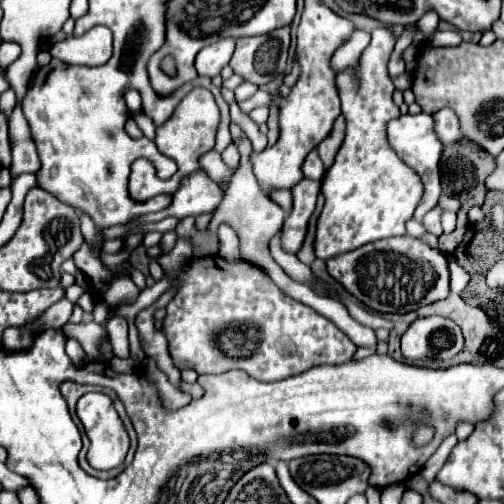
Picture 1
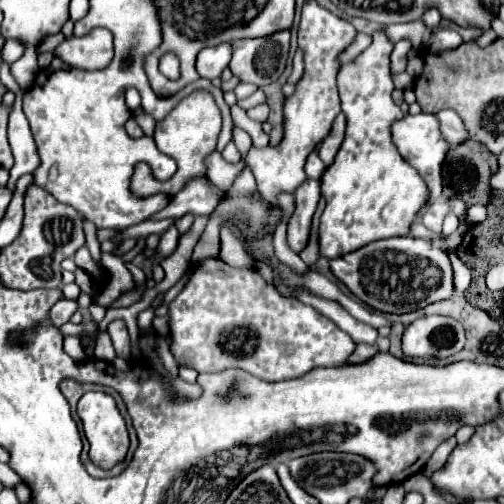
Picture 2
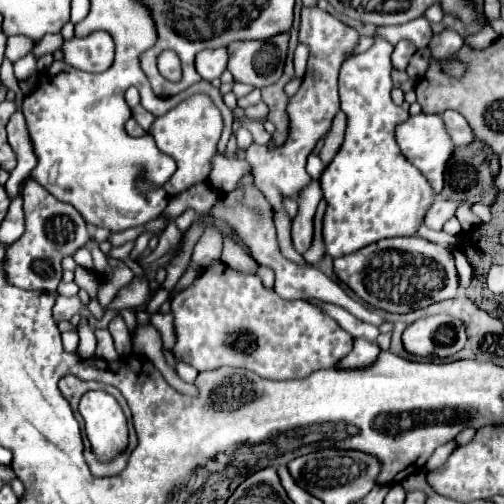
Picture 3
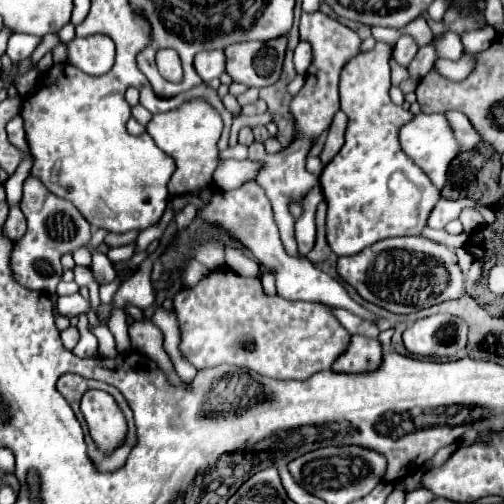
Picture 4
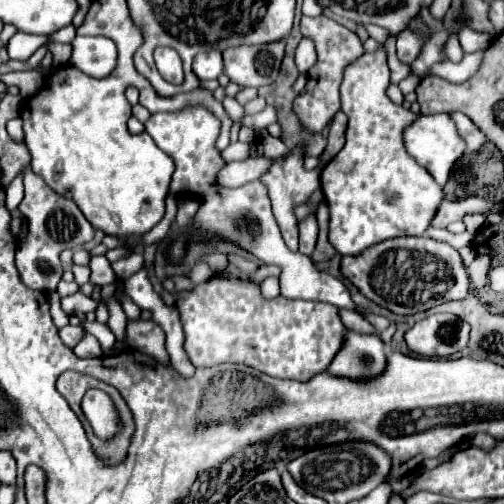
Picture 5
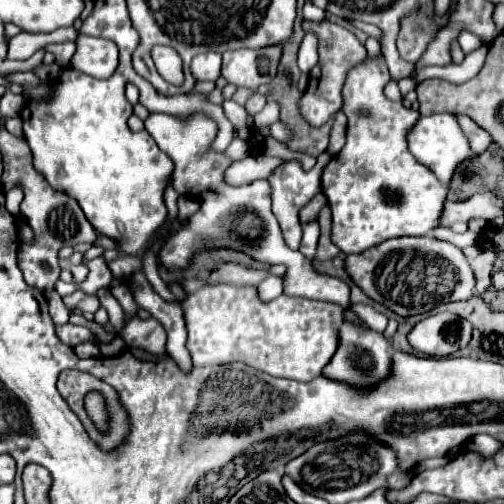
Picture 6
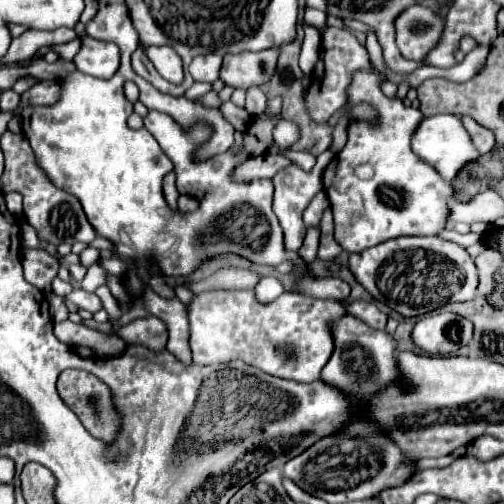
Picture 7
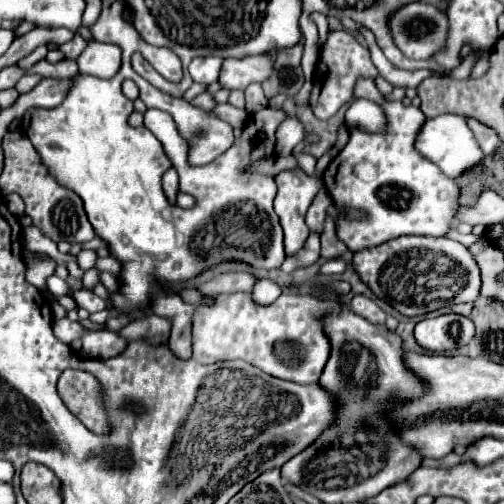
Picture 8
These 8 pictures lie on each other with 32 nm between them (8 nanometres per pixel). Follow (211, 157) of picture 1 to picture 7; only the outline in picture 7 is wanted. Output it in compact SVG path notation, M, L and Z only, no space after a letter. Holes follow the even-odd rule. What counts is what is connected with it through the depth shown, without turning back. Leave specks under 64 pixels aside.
M260 156L260 158L252 158L252 160L246 160L244 164L240 164L240 168L236 168L236 178L238 180L250 180L250 178L272 178L280 168L286 168L290 166L292 160L284 158L284 156Z

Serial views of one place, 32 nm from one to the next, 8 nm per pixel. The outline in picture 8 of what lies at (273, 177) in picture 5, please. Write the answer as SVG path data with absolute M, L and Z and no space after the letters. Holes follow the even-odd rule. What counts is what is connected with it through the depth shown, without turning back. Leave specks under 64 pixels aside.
M327 152L317 160L316 174L314 174L314 176L308 176L308 174L304 174L302 170L280 172L280 174L276 176L278 194L276 194L276 200L274 200L274 210L276 210L276 214L280 216L280 224L282 224L282 228L284 228L284 246L286 246L288 256L296 254L296 252L304 246L306 238L310 236L310 228L308 228L306 222L304 222L304 218L306 218L306 210L308 210L308 206L312 204L316 192L323 187L323 183L318 178L318 175L325 171L330 162L330 154Z

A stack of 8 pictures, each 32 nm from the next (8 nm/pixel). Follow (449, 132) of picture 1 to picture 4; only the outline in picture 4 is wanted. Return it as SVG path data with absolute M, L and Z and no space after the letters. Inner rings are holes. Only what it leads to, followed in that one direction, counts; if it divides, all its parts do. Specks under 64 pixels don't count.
M446 112L446 116L456 132L456 138L464 146L464 150L474 150L482 142L482 136L474 130L470 120L462 112Z

